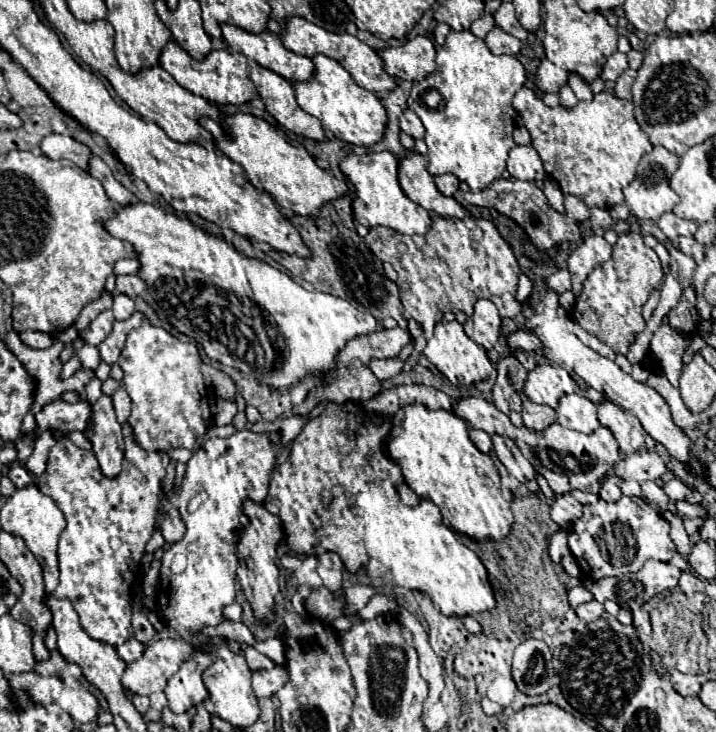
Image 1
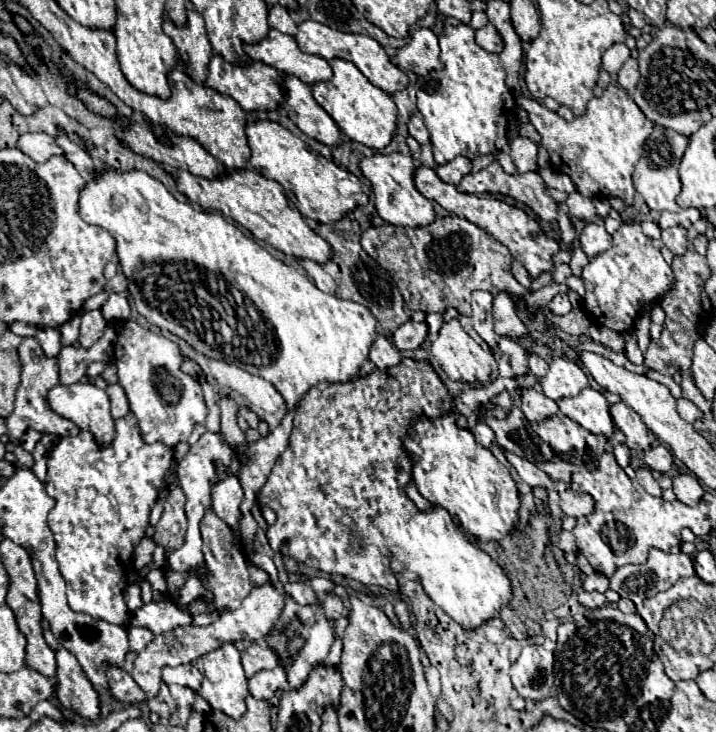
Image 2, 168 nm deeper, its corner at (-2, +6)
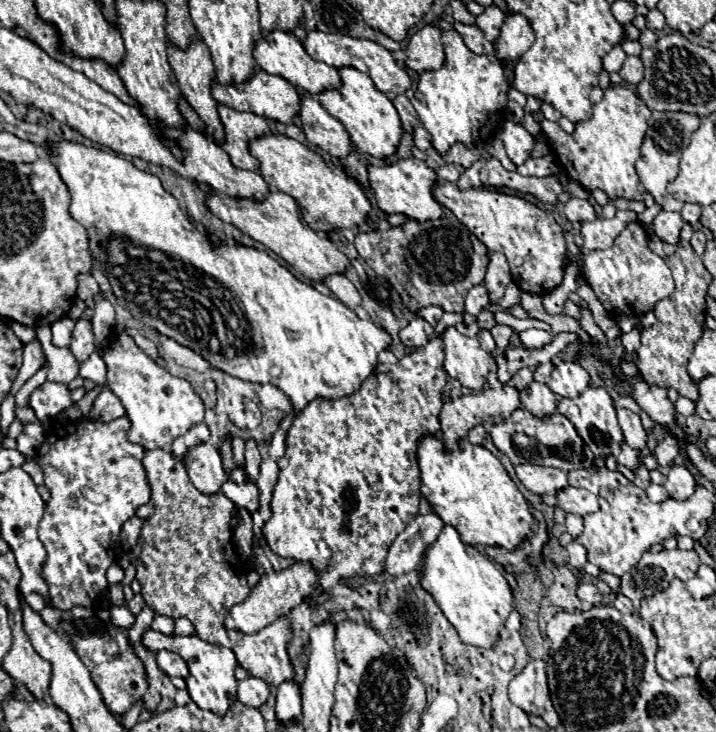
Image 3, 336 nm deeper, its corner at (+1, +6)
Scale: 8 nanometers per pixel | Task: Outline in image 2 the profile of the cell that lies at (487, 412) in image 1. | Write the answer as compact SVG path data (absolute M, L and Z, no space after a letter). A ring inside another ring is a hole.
M513 407L505 419L487 417L483 419L493 431L499 447L505 451L511 451L519 455L519 449L523 449L523 457L537 465L541 471L545 471L551 479L557 481L569 481L575 471L591 471L599 465L601 455L605 453L607 439L587 433L579 423L571 421L569 417L563 417L561 413L543 421L543 423L529 423L523 417L523 411Z

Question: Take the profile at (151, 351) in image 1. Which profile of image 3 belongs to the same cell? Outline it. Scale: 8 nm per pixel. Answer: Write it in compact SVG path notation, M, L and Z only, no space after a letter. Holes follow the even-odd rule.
M118 331L102 359L108 365L106 385L122 401L132 427L128 441L142 445L144 449L168 449L172 441L184 435L190 427L204 419L204 403L196 389L180 377L174 377L166 367L154 363L126 331Z

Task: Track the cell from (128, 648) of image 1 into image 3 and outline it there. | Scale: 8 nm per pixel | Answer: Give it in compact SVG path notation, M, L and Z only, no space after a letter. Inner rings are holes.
M144 631L142 635L142 643L146 649L158 653L162 649L166 651L174 651L178 653L188 669L190 669L190 677L186 679L186 685L188 685L188 693L192 697L192 701L200 707L200 709L208 709L216 715L224 715L230 705L236 701L236 689L238 689L238 681L234 677L234 671L238 667L238 661L234 657L234 653L222 645L212 645L212 643L206 643L202 641L200 637L196 635L190 635L190 637L180 637L180 635L162 635L158 631Z

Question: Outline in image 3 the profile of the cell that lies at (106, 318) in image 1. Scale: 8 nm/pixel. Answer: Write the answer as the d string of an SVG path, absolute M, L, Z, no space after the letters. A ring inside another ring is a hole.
M78 319L76 327L72 331L72 343L70 343L70 351L74 353L74 357L78 361L88 359L94 353L94 327L90 319Z

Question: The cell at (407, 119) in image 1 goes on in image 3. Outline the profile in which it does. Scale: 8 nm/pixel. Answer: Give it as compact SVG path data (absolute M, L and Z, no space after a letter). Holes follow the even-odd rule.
M422 125L414 127L414 145L416 145L420 151L426 151L426 149L430 147L430 135L428 135L428 131L426 131Z

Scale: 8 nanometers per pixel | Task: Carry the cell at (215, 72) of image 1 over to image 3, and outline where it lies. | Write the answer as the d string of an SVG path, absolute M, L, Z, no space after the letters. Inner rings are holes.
M258 71L258 75L250 77L246 83L240 85L222 85L220 81L212 81L212 97L218 103L224 103L236 111L250 111L256 113L264 119L274 119L274 121L282 121L282 123L290 123L292 117L300 111L300 91L288 83L284 77L278 75L270 75L266 71Z

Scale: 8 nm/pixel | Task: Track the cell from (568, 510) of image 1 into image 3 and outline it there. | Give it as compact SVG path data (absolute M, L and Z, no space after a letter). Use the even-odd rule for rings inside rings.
M566 487L556 495L556 499L558 499L560 509L564 509L566 513L580 515L580 517L584 517L588 513L596 513L600 509L598 497L594 493L590 493L588 489Z

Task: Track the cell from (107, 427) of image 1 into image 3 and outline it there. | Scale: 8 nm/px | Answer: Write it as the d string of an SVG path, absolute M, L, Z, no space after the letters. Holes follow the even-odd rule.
M46 381L30 397L30 407L36 411L38 421L44 421L48 417L54 419L62 411L66 411L74 405L76 405L76 401L72 401L72 391L64 383Z

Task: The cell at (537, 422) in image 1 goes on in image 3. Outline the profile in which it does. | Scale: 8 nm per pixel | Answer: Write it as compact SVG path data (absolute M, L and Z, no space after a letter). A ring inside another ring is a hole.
M532 381L524 391L520 391L522 409L530 411L534 417L548 417L556 413L556 395L544 383Z

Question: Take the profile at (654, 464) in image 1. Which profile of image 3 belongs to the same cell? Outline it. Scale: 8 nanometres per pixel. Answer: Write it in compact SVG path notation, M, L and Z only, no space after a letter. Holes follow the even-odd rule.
M666 437L666 439L662 439L658 445L656 445L656 449L654 449L654 457L656 457L656 461L658 461L658 465L660 467L668 467L668 465L672 465L672 461L674 461L674 457L680 453L680 445L678 445L678 441L674 439L674 437Z

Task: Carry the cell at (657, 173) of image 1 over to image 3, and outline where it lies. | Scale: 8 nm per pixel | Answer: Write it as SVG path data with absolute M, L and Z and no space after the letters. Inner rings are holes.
M652 111L652 117L648 119L648 131L646 139L642 143L642 157L636 161L636 173L640 177L640 183L644 189L654 197L654 201L664 211L680 211L682 203L668 195L666 187L676 179L678 173L678 161L682 151L688 147L692 131L696 131L700 125L700 117L692 117L688 113L656 113Z

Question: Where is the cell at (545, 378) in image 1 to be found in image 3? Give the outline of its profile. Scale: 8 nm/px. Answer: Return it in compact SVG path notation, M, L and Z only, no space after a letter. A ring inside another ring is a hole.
M558 361L548 381L552 393L568 399L578 397L588 385L590 385L590 375L574 361Z

